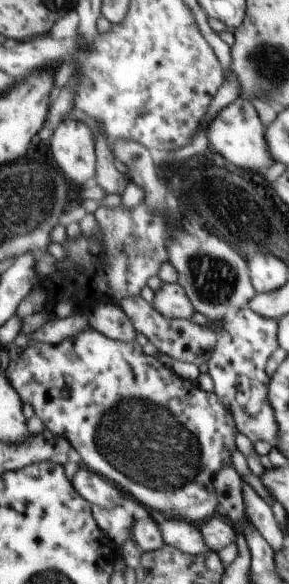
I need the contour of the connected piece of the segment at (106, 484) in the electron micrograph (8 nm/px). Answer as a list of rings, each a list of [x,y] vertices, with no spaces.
[[[87,465],[79,468],[72,477],[72,482],[76,490],[92,504],[106,508],[119,506],[119,501],[121,501],[119,487],[113,485],[111,480],[94,472],[91,468],[87,467]]]

